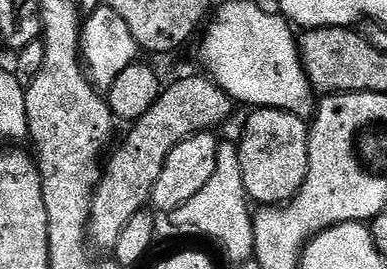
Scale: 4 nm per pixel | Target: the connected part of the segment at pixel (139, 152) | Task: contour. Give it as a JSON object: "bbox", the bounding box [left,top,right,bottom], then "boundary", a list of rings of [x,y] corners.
{"bbox":[87,75,231,250],"boundary":[[[207,75],[183,77],[160,92],[157,103],[153,103],[153,107],[149,107],[149,111],[145,111],[145,115],[141,115],[141,119],[128,128],[131,130],[127,138],[119,146],[114,146],[116,149],[115,154],[114,149],[110,154],[111,162],[109,157],[102,166],[99,185],[91,199],[87,224],[90,244],[96,250],[114,250],[129,219],[148,208],[151,192],[161,175],[161,167],[165,167],[165,159],[169,159],[169,151],[193,135],[218,130],[218,125],[230,119],[231,107],[231,97]]]}

